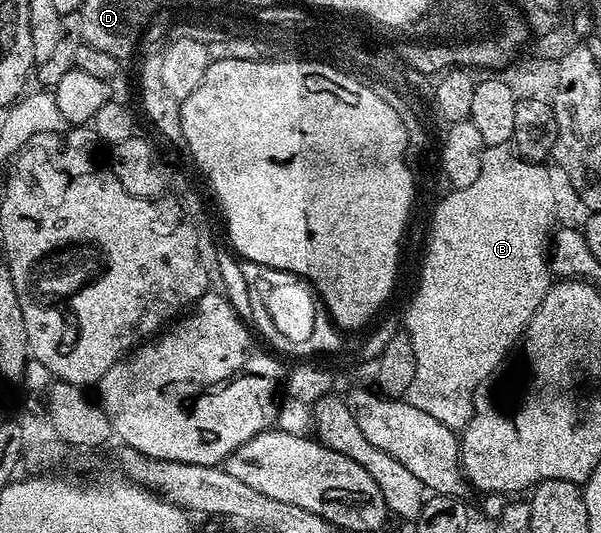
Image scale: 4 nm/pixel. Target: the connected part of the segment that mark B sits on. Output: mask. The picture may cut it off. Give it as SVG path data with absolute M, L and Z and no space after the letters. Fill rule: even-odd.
M509 146L486 148L483 154L483 166L479 166L479 178L475 178L475 182L471 182L471 186L463 186L462 189L444 193L440 197L442 200L438 202L437 209L433 212L433 224L428 225L429 237L428 243L423 248L425 261L421 264L421 277L417 280L417 293L414 294L413 301L410 302L409 309L405 312L406 329L404 328L404 331L411 334L415 358L417 359L415 362L415 378L409 387L407 400L451 429L464 429L473 417L473 401L482 391L483 385L481 383L501 363L503 363L502 365L506 363L507 357L514 351L515 345L521 337L524 336L525 328L531 322L535 310L539 310L539 302L543 302L543 298L551 286L547 253L551 243L551 233L555 228L553 219L557 216L557 192L553 189L553 180L549 177L549 172L545 167L544 163L523 159Z

